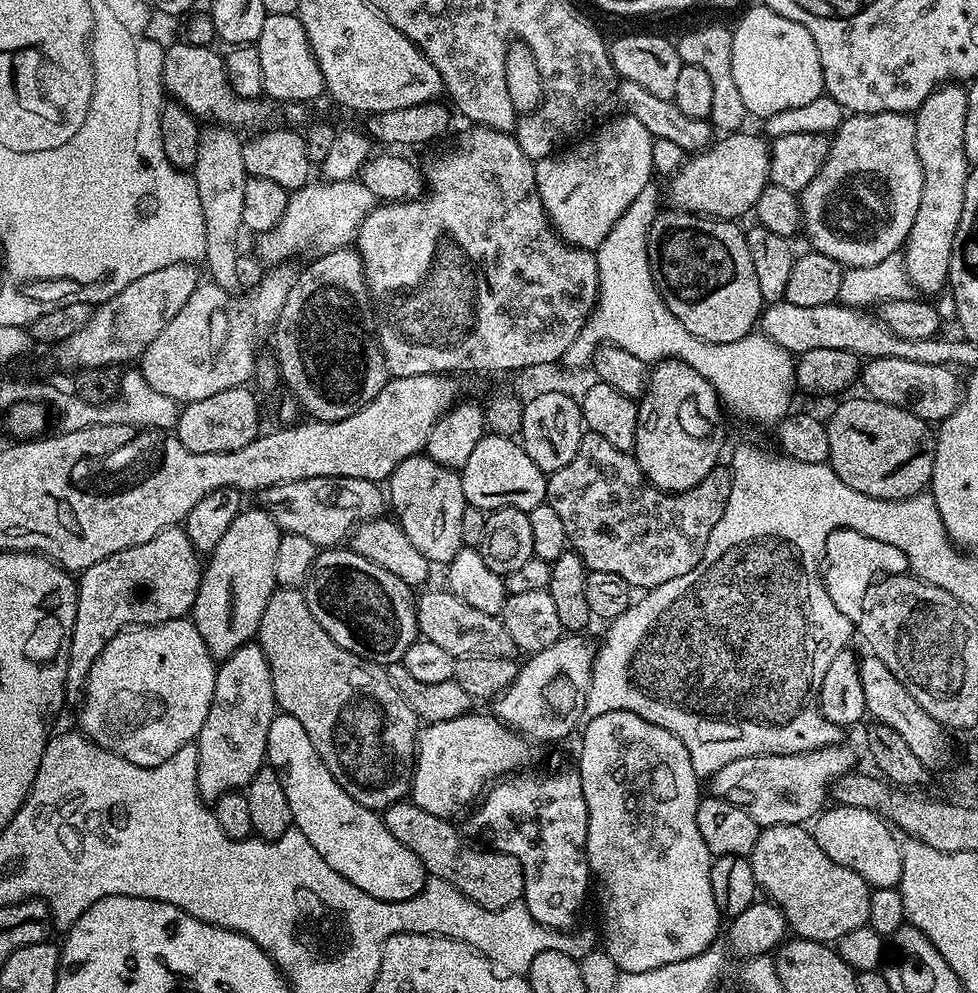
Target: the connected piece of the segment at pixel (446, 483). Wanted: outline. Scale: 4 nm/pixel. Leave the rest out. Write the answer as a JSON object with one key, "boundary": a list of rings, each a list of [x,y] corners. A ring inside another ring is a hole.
{"boundary":[[[421,454],[406,458],[392,471],[392,475],[386,481],[386,496],[393,508],[395,519],[406,530],[406,538],[410,538],[411,544],[428,559],[429,565],[447,566],[458,554],[458,550],[464,547],[462,542],[462,514],[466,507],[466,501],[462,494],[462,482],[460,472],[455,468],[447,468],[438,462],[434,462],[431,456]]]}

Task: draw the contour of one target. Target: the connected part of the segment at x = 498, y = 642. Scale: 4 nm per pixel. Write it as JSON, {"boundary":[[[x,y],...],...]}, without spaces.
{"boundary":[[[444,588],[417,597],[416,622],[417,631],[423,639],[437,643],[442,650],[457,658],[476,656],[513,659],[518,652],[500,617],[485,614],[467,605]]]}

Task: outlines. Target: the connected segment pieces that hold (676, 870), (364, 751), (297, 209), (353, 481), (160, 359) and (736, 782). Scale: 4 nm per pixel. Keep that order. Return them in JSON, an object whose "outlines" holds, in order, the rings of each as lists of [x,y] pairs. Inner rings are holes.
{"outlines":[[[[610,710],[606,714],[598,714],[597,716],[591,717],[587,721],[588,733],[580,740],[580,764],[578,763],[578,771],[580,774],[580,781],[582,782],[582,794],[586,798],[586,810],[589,811],[591,808],[626,808],[630,812],[630,818],[632,818],[632,824],[634,824],[634,836],[636,840],[632,840],[632,936],[603,936],[602,937],[602,948],[603,951],[610,954],[610,958],[614,958],[616,965],[620,967],[621,972],[645,972],[646,970],[658,970],[662,966],[670,966],[674,962],[684,962],[686,958],[694,958],[698,954],[702,954],[707,948],[713,947],[717,943],[716,935],[721,935],[722,917],[718,906],[714,902],[714,890],[710,890],[710,870],[712,869],[712,861],[714,859],[712,852],[706,846],[706,842],[702,842],[702,832],[698,830],[698,824],[696,822],[696,811],[700,805],[702,799],[702,784],[696,775],[694,766],[690,762],[690,754],[686,750],[686,746],[682,746],[682,738],[678,738],[670,730],[666,730],[662,726],[654,726],[654,722],[646,722],[646,718],[638,718],[638,714],[633,712],[627,712],[626,710]]],[[[280,586],[273,592],[270,602],[266,602],[266,610],[262,614],[258,643],[260,649],[266,654],[266,662],[270,662],[270,678],[274,682],[274,698],[277,709],[298,718],[298,722],[302,722],[302,727],[305,728],[306,735],[310,737],[310,742],[314,742],[314,750],[318,750],[318,758],[322,758],[322,762],[326,762],[326,770],[330,770],[330,774],[334,774],[338,786],[342,786],[342,790],[346,790],[346,794],[350,794],[350,798],[354,798],[354,802],[373,810],[383,810],[405,799],[412,786],[412,769],[416,762],[416,742],[420,735],[422,721],[419,716],[414,714],[414,710],[410,710],[410,706],[406,706],[406,698],[402,698],[402,694],[398,694],[394,682],[390,682],[387,667],[383,664],[375,664],[373,660],[367,660],[358,654],[350,654],[350,650],[342,650],[342,646],[338,646],[334,642],[334,638],[330,638],[330,634],[326,634],[326,630],[322,630],[322,626],[318,626],[318,618],[314,618],[314,614],[310,614],[310,606],[304,600],[304,593],[299,587]]],[[[356,178],[319,183],[309,182],[303,188],[295,189],[288,197],[282,222],[278,222],[274,230],[259,237],[259,255],[265,261],[288,262],[291,256],[296,256],[299,252],[324,256],[353,243],[357,228],[377,203],[376,196],[370,194],[370,190],[366,190],[366,186],[362,186]]],[[[306,478],[268,488],[259,493],[258,500],[272,515],[281,533],[302,534],[302,538],[314,542],[317,549],[327,550],[343,545],[351,537],[353,528],[383,513],[380,511],[386,508],[386,496],[380,488],[377,481],[362,478]]],[[[288,266],[273,268],[276,268],[273,272],[272,269],[265,271],[262,282],[251,289],[252,312],[216,284],[197,284],[186,306],[166,322],[166,330],[162,330],[140,355],[138,370],[146,382],[150,382],[158,394],[166,394],[166,398],[180,406],[210,398],[210,394],[218,394],[221,390],[245,387],[255,377],[258,363],[256,320],[271,325],[286,302],[286,294],[292,289],[294,272]]],[[[838,743],[802,754],[734,758],[711,776],[706,788],[720,800],[745,808],[750,818],[754,818],[754,822],[761,828],[783,824],[804,826],[820,815],[829,799],[831,783],[857,767],[855,754],[844,747],[843,743]]]]}

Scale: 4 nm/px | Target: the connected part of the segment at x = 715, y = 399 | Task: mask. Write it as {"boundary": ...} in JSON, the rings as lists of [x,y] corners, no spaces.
{"boundary":[[[671,358],[655,361],[647,373],[646,387],[636,406],[634,455],[644,472],[644,479],[659,492],[685,492],[698,486],[698,482],[702,482],[702,478],[706,478],[706,474],[718,466],[719,460],[716,459],[724,448],[723,411],[725,409],[716,387],[700,368]]]}

